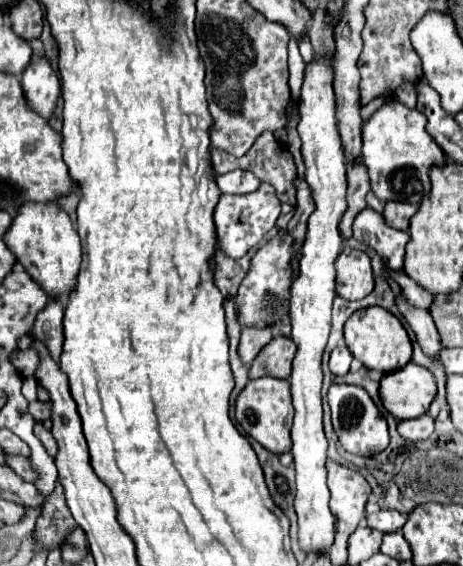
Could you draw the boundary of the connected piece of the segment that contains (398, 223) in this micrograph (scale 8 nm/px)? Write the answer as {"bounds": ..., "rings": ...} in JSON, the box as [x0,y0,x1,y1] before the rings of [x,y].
{"bounds":[384,202,416,230],"rings":[[[386,202],[384,206],[384,220],[388,226],[396,230],[408,230],[410,218],[416,214],[416,206],[408,202]]]}

